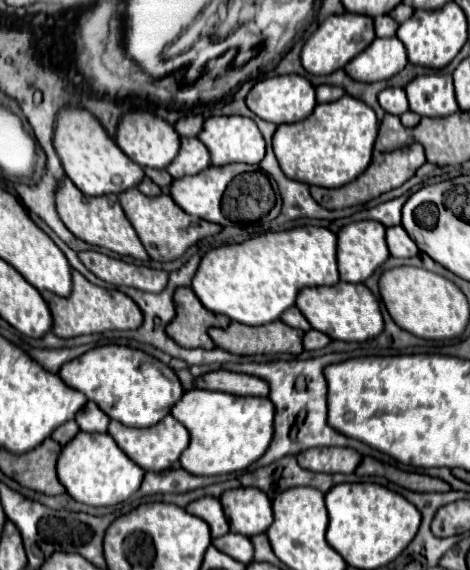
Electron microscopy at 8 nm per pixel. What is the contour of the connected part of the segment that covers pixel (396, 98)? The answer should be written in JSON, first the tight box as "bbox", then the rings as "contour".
{"bbox":[378,88,408,116],"contour":[[[384,88],[378,94],[378,102],[388,114],[400,116],[408,110],[408,98],[406,98],[404,88]]]}

